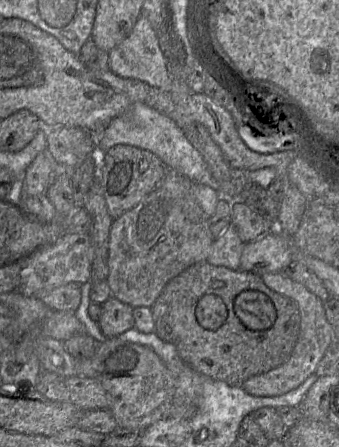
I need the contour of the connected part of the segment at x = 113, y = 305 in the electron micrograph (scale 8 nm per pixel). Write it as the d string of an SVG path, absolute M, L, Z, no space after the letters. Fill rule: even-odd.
M113 296L102 304L102 315L97 323L106 338L118 337L135 327L133 309Z

